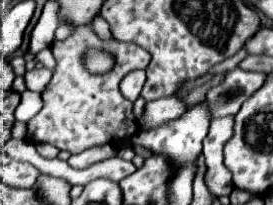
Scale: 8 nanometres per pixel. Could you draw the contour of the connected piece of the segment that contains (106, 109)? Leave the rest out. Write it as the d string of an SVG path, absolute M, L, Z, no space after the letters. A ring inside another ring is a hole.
M91 26L75 28L75 32L63 40L53 42L53 56L57 60L53 78L49 86L43 90L45 106L43 110L27 122L27 138L35 144L53 144L59 150L67 152L83 152L89 146L97 144L117 144L121 140L129 140L137 134L139 124L133 116L133 102L129 102L121 90L119 82L131 70L143 70L149 64L149 54L137 44L125 44L117 40L101 40ZM87 48L109 48L115 54L115 66L105 74L91 74L83 66L83 52Z

